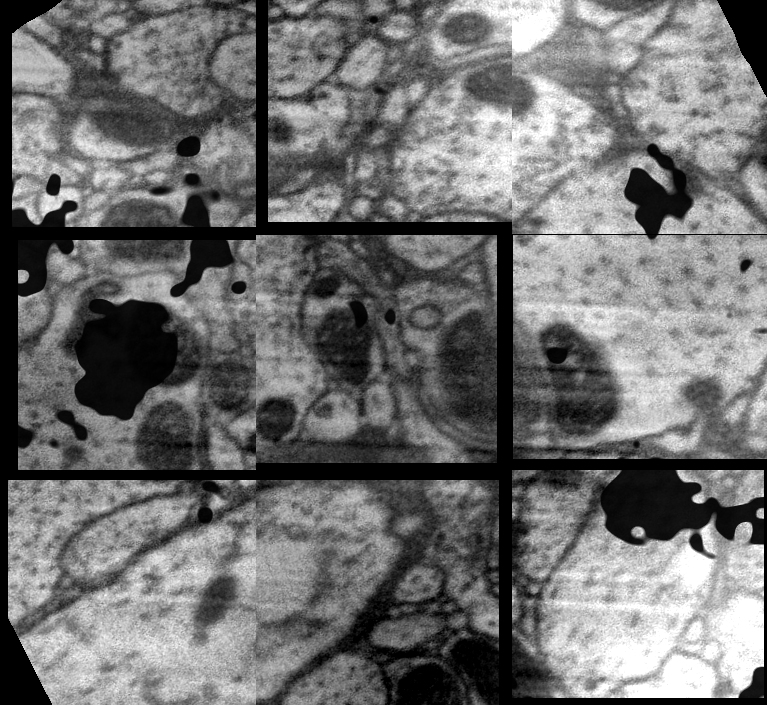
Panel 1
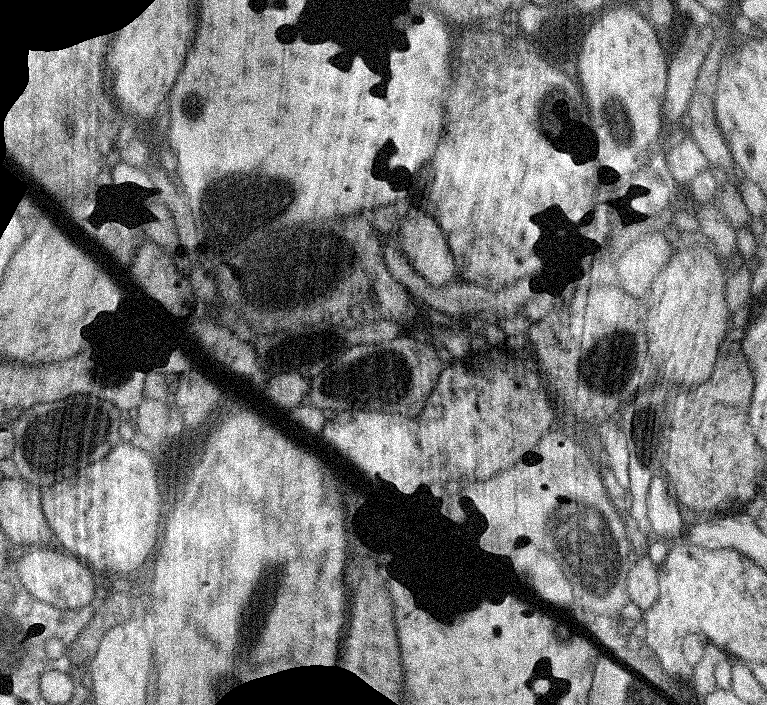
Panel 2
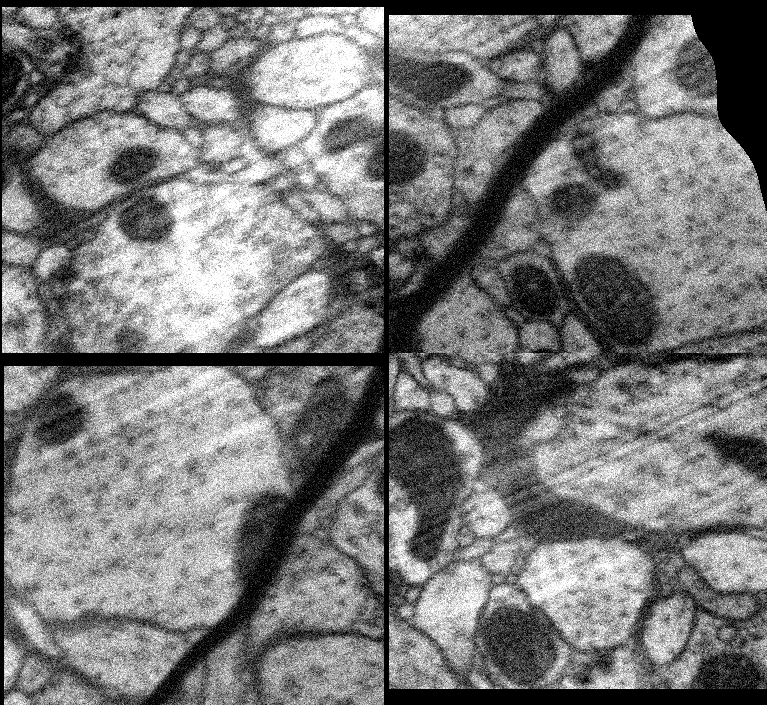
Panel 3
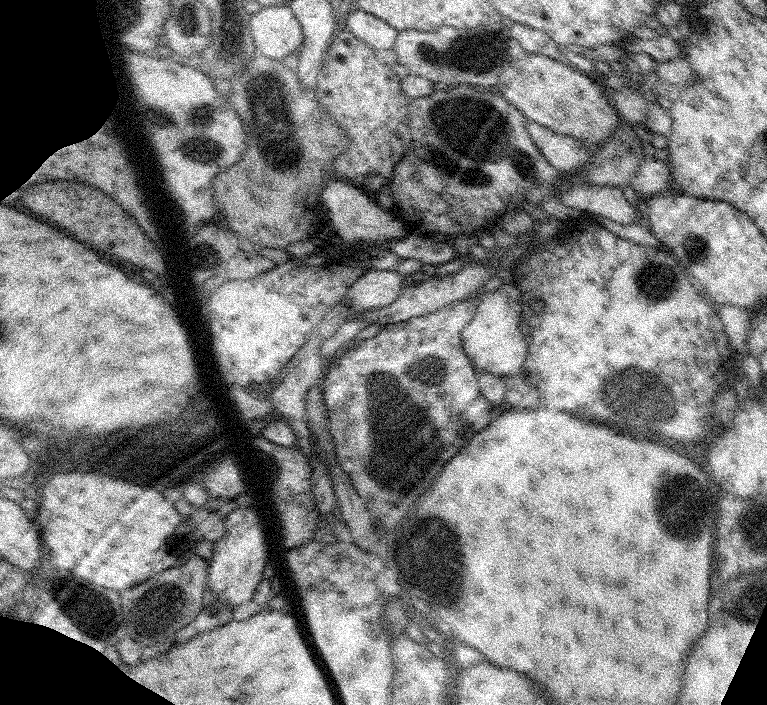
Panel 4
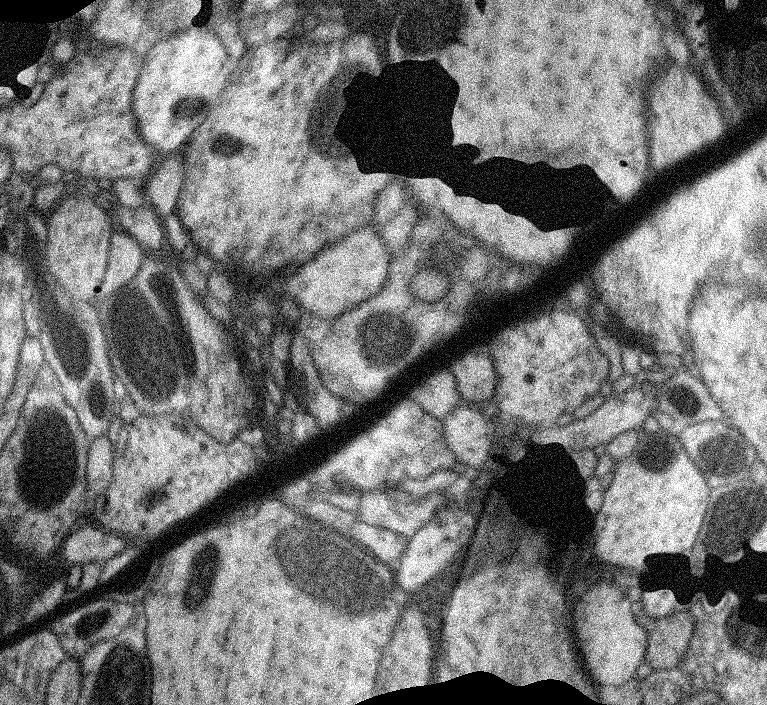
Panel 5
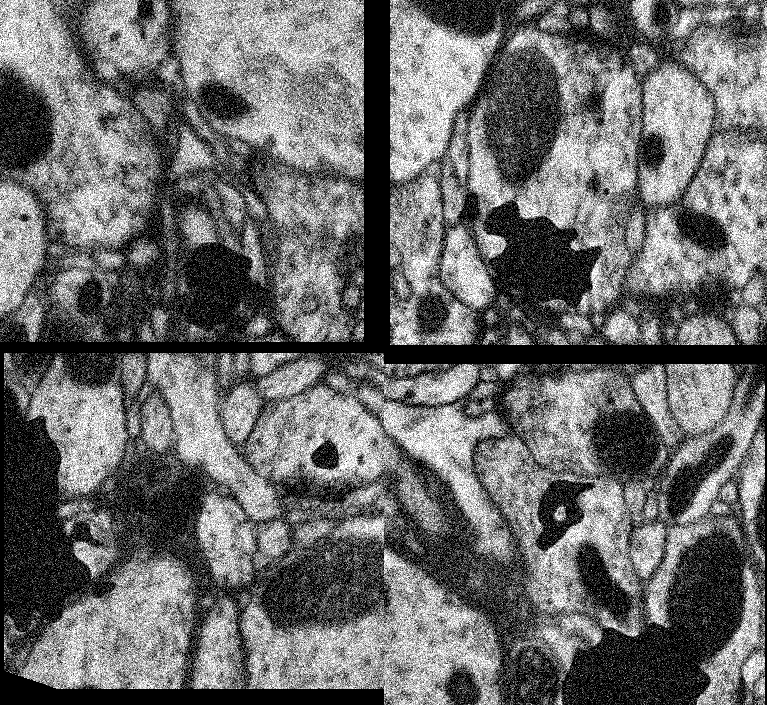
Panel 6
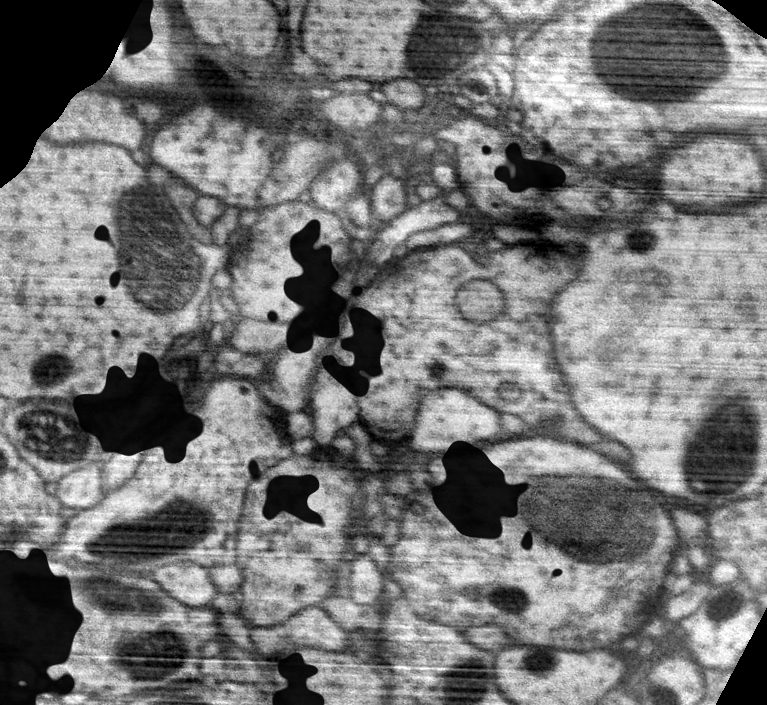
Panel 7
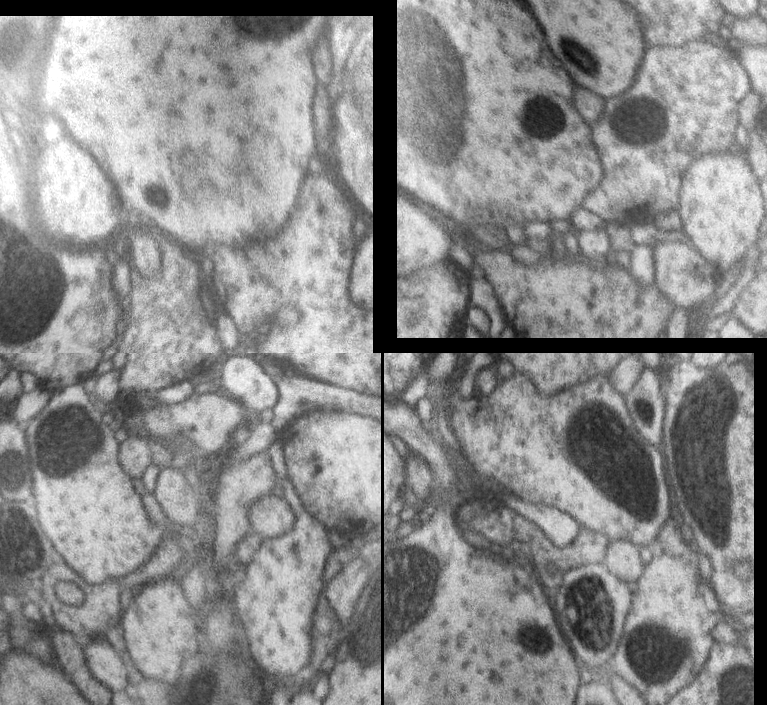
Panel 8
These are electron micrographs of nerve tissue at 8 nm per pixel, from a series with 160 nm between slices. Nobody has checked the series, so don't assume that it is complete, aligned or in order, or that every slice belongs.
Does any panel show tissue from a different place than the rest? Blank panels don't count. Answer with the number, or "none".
none

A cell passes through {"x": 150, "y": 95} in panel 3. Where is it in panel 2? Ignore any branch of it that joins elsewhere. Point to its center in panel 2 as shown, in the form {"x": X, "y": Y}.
{"x": 693, "y": 46}

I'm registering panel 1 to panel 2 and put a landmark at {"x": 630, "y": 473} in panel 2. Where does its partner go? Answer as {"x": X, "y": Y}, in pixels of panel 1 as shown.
{"x": 171, "y": 151}

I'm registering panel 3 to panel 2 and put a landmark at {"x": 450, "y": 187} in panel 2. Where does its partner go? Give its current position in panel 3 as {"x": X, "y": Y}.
{"x": 222, "y": 307}

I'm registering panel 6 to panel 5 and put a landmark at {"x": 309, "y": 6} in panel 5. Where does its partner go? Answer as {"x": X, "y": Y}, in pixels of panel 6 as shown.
{"x": 592, "y": 17}

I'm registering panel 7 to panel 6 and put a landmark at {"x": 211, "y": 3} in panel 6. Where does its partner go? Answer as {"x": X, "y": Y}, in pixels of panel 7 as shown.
{"x": 727, "y": 264}

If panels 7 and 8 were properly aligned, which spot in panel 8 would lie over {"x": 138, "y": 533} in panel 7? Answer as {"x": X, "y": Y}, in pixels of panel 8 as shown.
{"x": 633, "y": 487}

